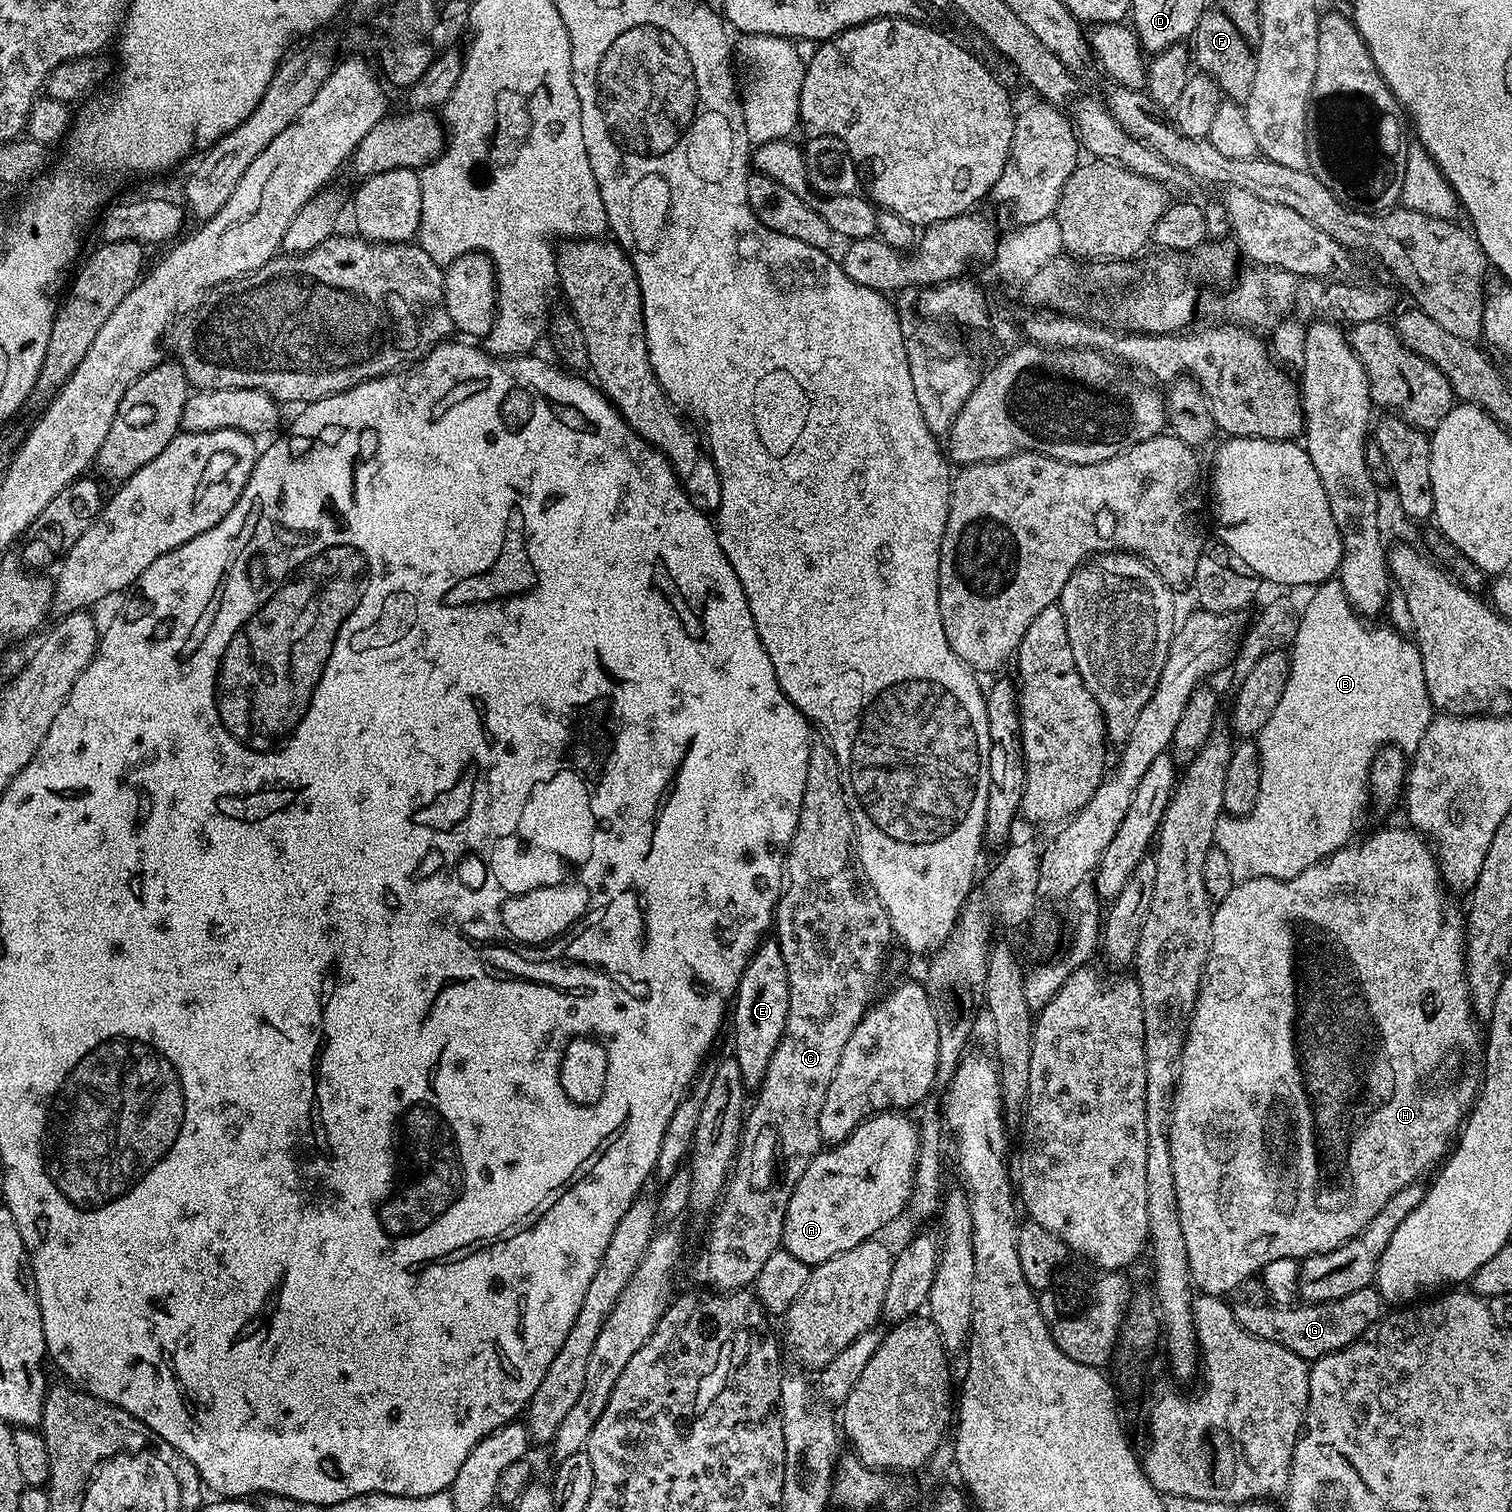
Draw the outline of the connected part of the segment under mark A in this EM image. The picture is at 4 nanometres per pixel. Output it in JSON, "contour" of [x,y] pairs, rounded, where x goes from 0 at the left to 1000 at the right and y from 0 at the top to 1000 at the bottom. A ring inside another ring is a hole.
{"contour":[[[591,734],[579,736],[567,744],[563,751],[558,754],[558,755],[544,761],[537,765],[533,776],[530,776],[530,779],[528,779],[528,784],[525,784],[525,790],[522,790],[522,798],[520,798],[520,803],[519,804],[519,819],[517,821],[517,824],[522,829],[525,829],[525,832],[528,832],[530,835],[535,837],[539,837],[544,835],[546,835],[549,832],[552,832],[554,829],[557,829],[560,827],[567,824],[571,820],[577,819],[580,816],[582,816],[582,814],[583,814],[589,807],[594,806],[597,802],[599,802],[601,799],[601,793],[603,791],[603,780],[606,776],[608,749],[608,745],[605,743],[605,741],[602,741],[598,738],[600,737]]]}

